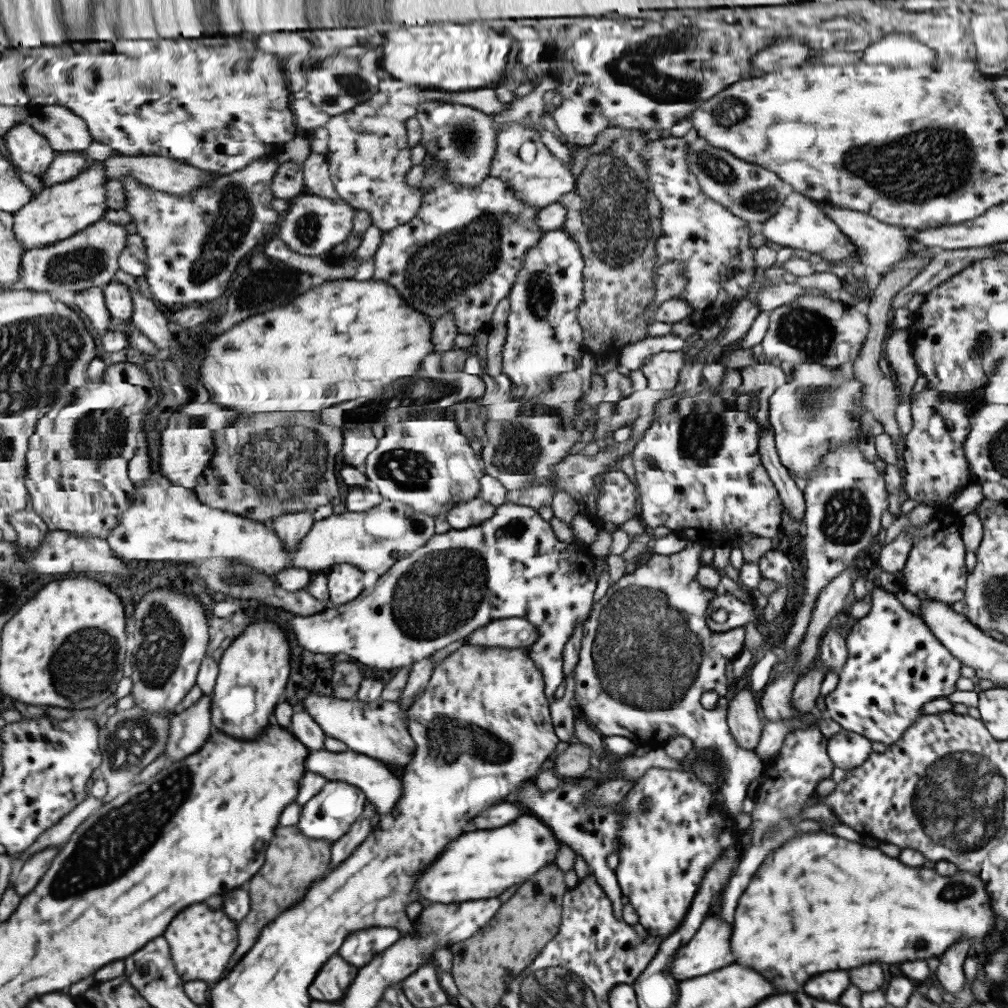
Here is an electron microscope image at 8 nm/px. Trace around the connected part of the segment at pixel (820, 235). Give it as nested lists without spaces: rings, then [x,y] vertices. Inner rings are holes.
[[[792,191],[785,197],[782,205],[767,220],[758,225],[758,231],[765,238],[781,247],[799,248],[805,255],[816,254],[829,265],[835,265],[847,257],[857,257],[857,248],[836,228],[835,223],[811,198]]]

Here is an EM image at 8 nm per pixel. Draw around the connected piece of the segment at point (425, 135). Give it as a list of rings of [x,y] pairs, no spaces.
[[[435,100],[419,103],[414,117],[421,129],[420,146],[425,148],[427,156],[432,158],[434,163],[445,162],[442,178],[446,181],[441,180],[441,183],[455,182],[463,186],[477,186],[489,175],[491,159],[496,149],[496,134],[498,133],[498,124],[491,115],[467,105]]]

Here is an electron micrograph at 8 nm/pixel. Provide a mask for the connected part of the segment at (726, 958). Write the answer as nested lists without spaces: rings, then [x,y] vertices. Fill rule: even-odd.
[[[711,913],[704,918],[695,934],[683,946],[680,946],[668,961],[668,972],[679,983],[682,980],[695,978],[713,970],[723,968],[734,962],[730,947],[730,924],[717,914]]]

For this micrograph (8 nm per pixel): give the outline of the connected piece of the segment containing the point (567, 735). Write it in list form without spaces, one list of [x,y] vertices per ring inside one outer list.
[[[572,672],[564,677],[565,690],[561,698],[549,699],[548,710],[550,712],[550,720],[555,732],[555,736],[560,742],[573,744],[574,728],[573,718],[575,709],[573,708],[572,688],[574,685]]]

